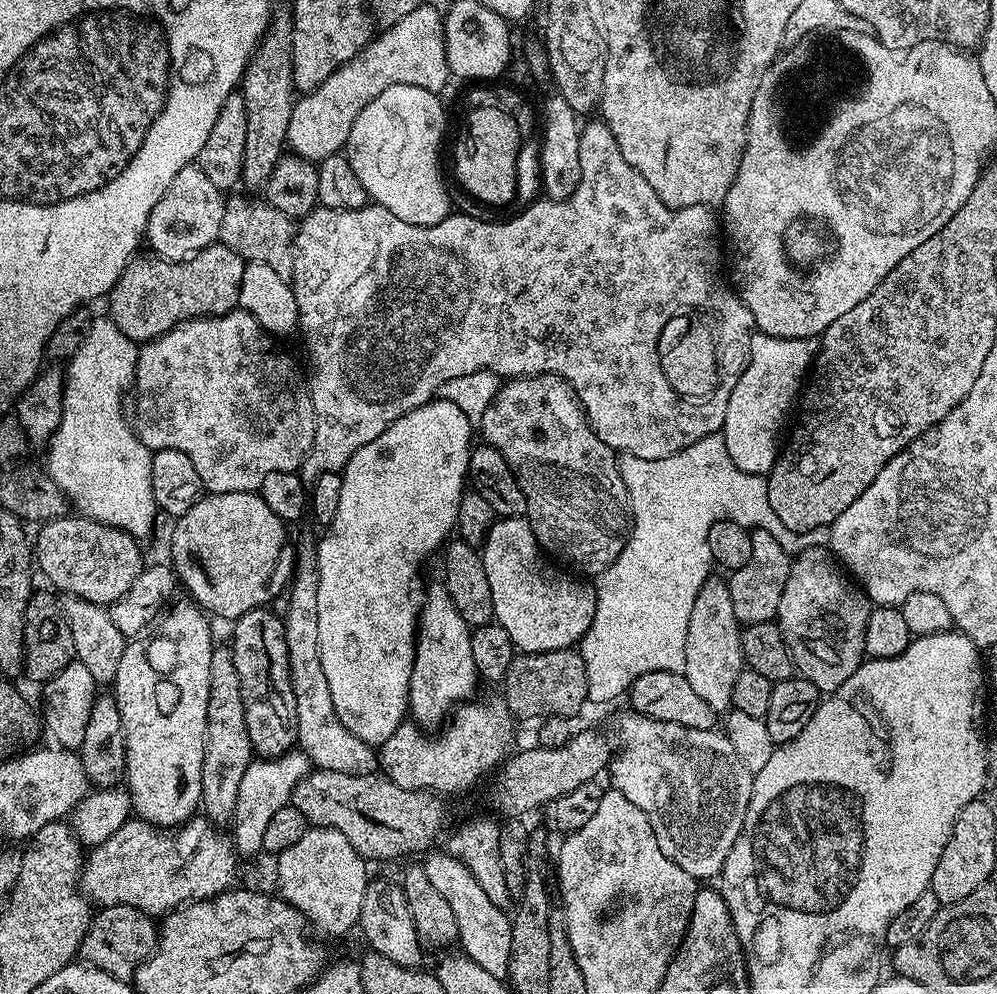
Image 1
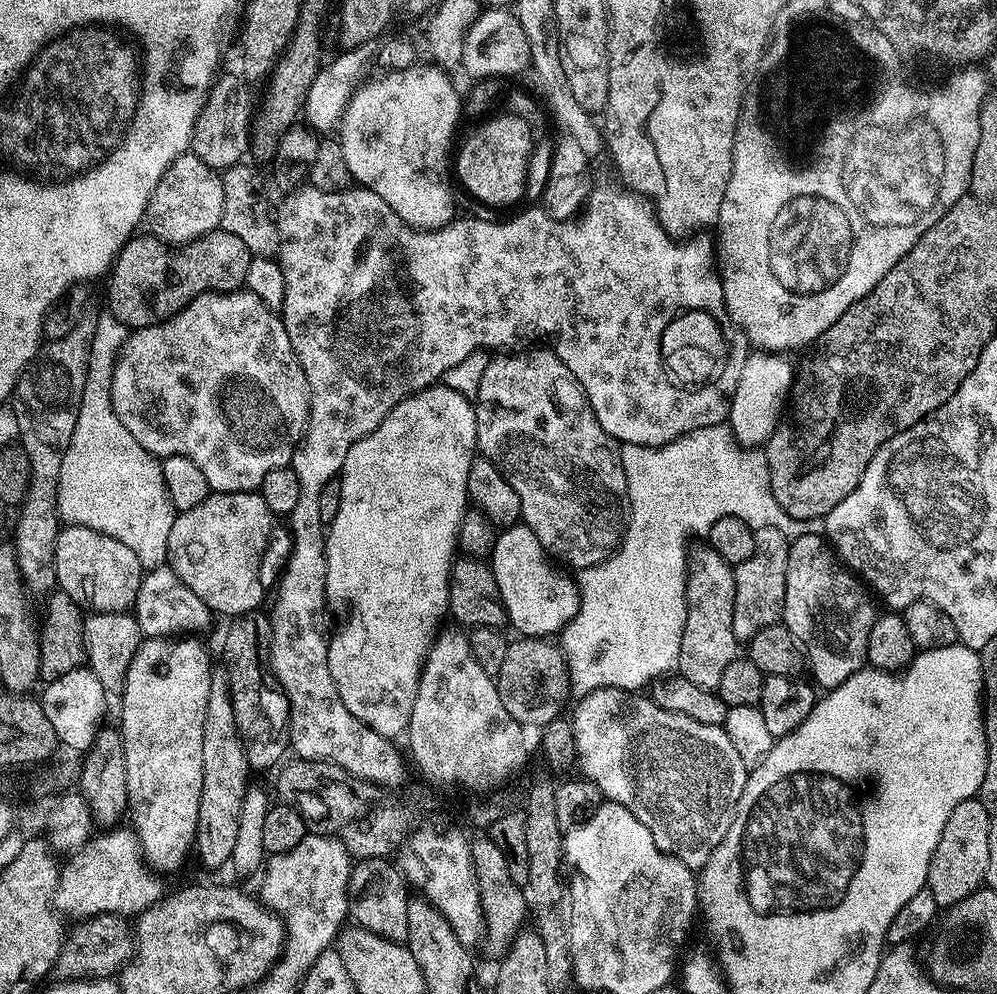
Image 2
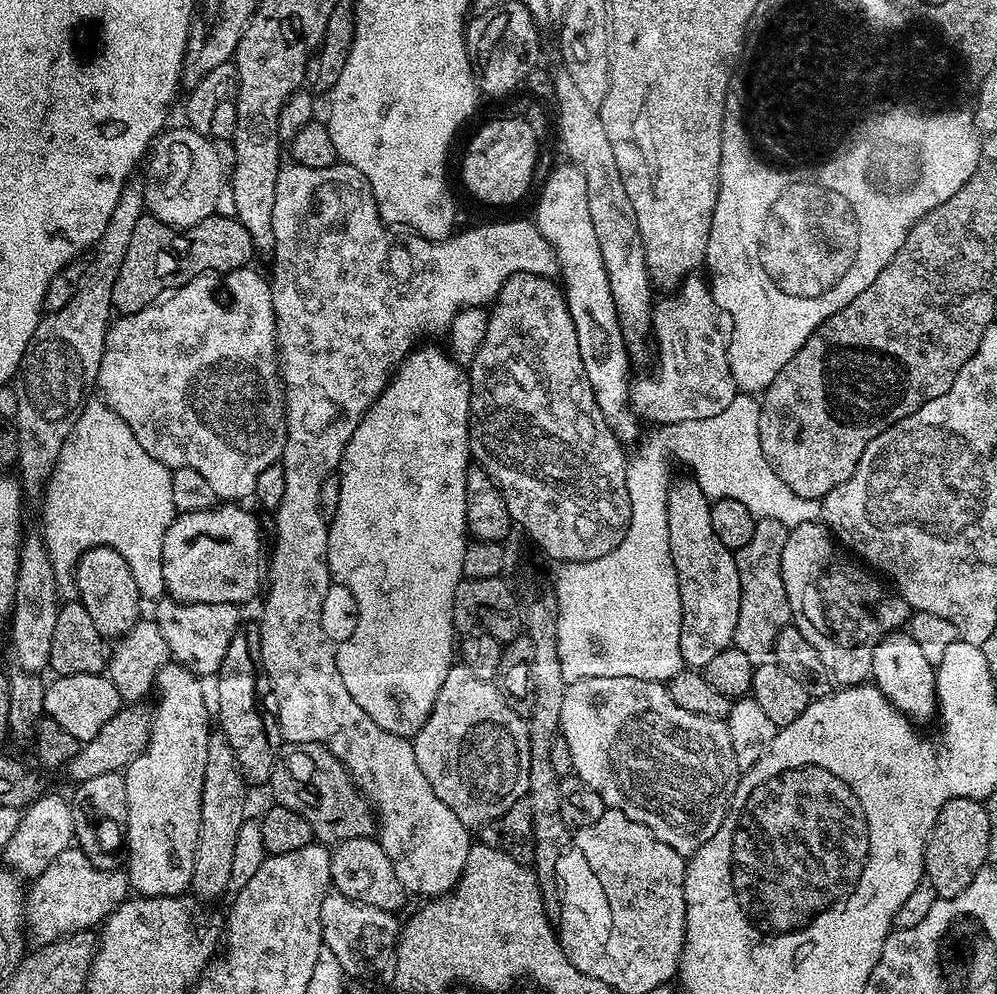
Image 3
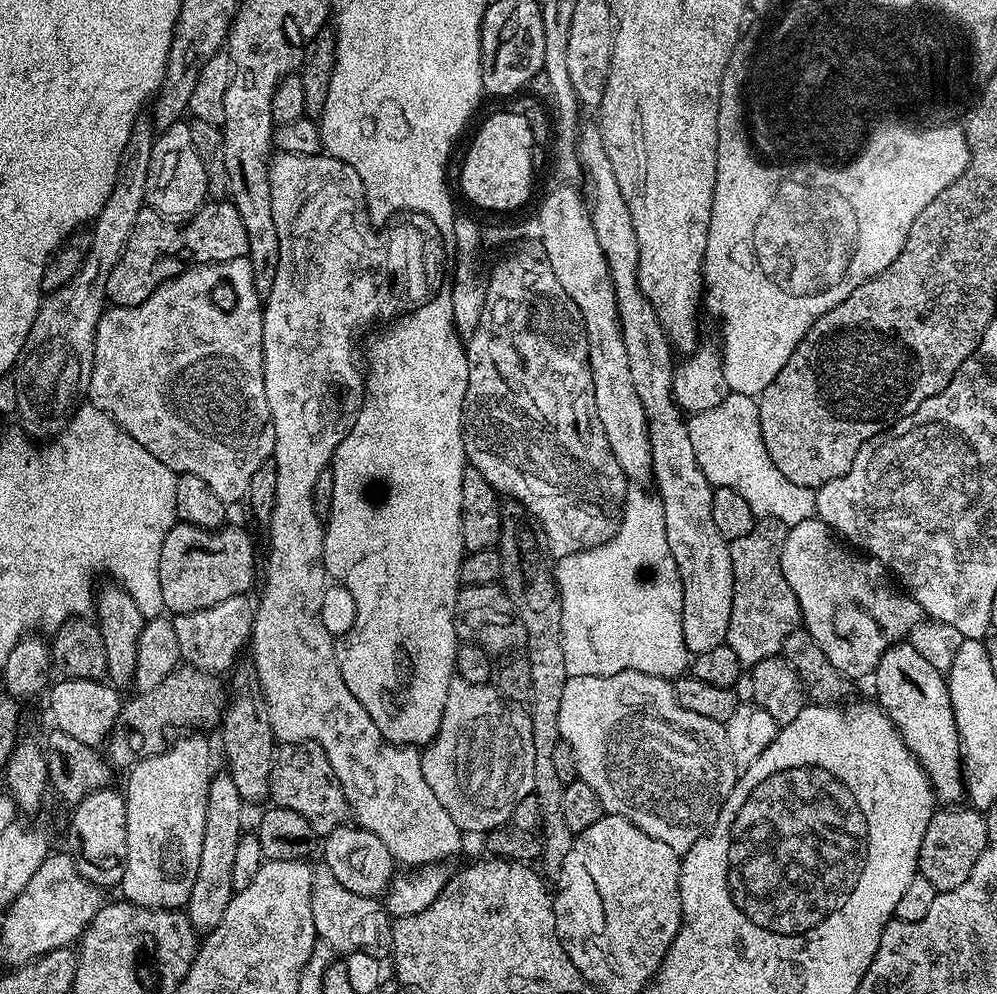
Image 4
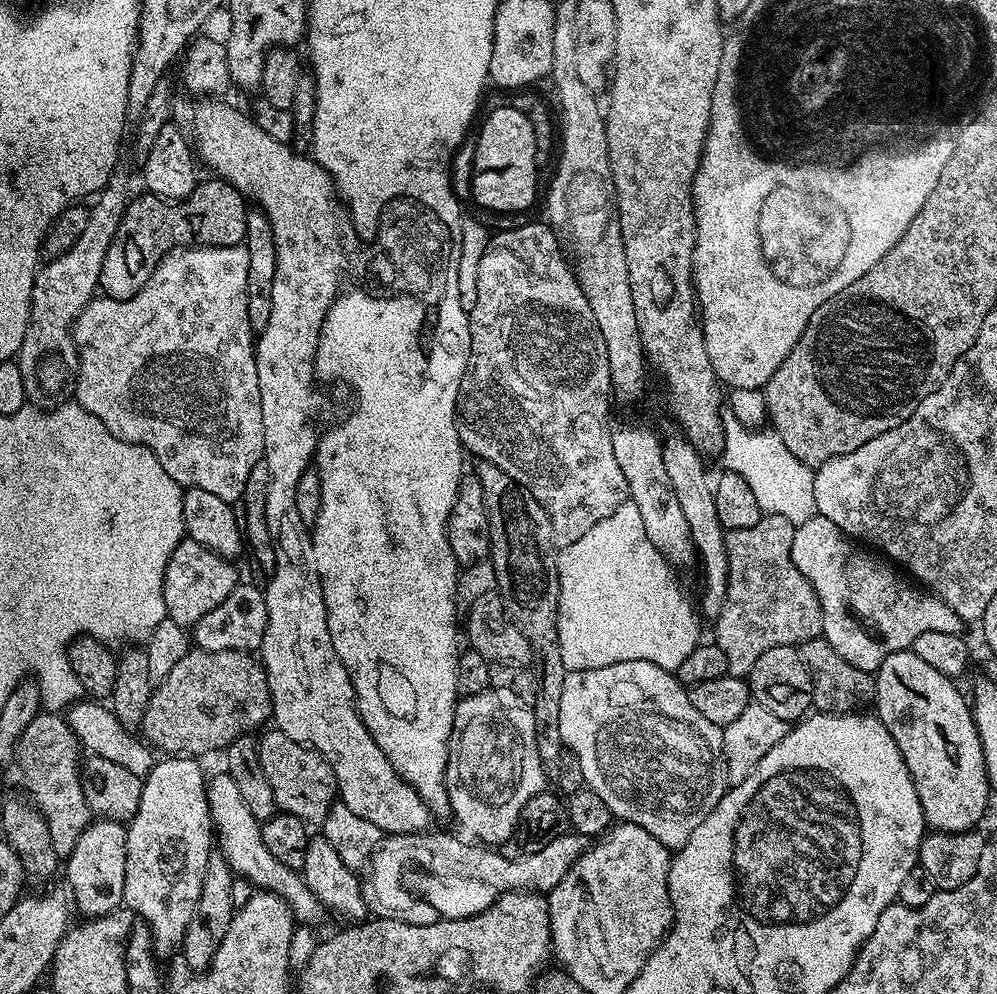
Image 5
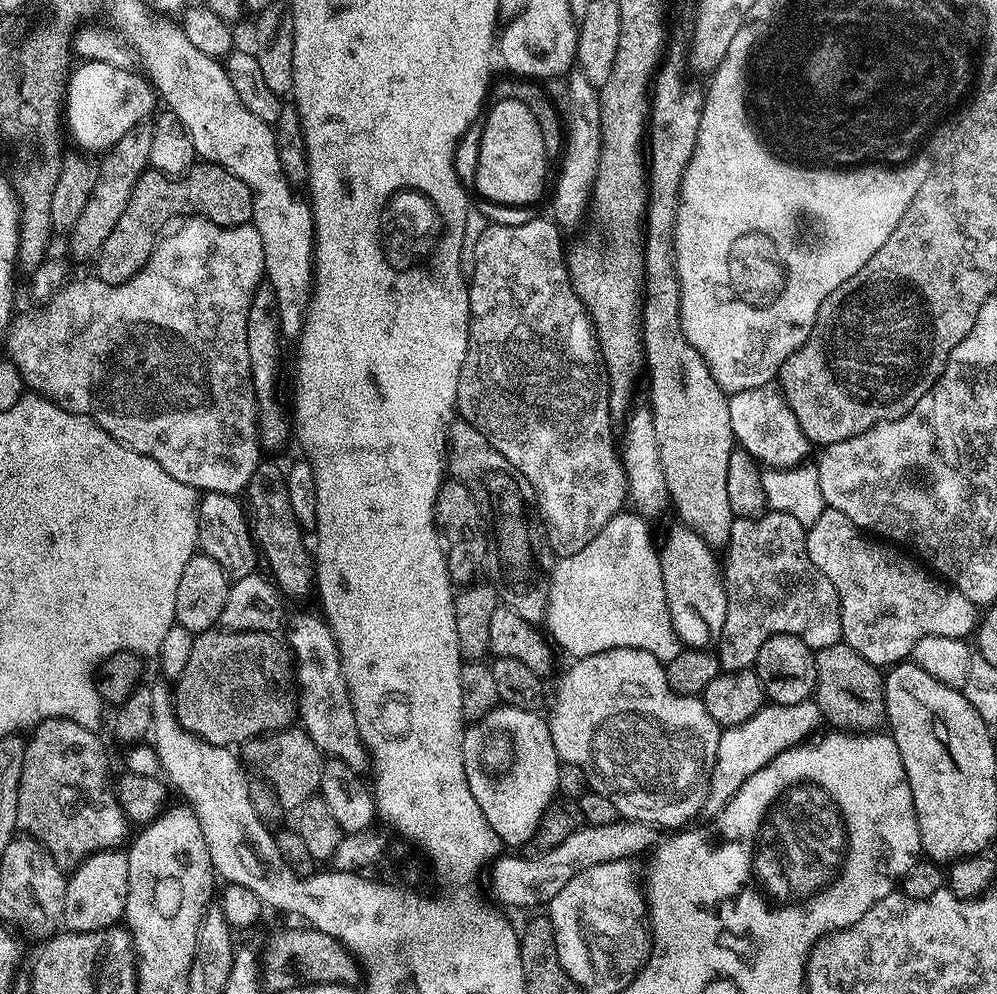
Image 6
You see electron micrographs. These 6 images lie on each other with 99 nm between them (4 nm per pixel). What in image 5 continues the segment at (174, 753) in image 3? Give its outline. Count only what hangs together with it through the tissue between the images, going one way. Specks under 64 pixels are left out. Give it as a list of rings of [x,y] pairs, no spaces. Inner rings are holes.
[[[164,758],[164,761],[153,763],[150,774],[143,777],[142,802],[138,804],[138,810],[134,818],[127,821],[128,837],[126,838],[126,886],[124,887],[124,904],[132,912],[137,912],[148,924],[152,931],[154,948],[157,953],[172,952],[184,943],[186,926],[190,918],[194,918],[194,906],[198,906],[198,894],[202,894],[202,876],[206,874],[206,862],[208,856],[214,850],[214,829],[212,827],[212,814],[208,810],[208,789],[206,787],[206,775],[200,769],[201,761],[196,758]]]

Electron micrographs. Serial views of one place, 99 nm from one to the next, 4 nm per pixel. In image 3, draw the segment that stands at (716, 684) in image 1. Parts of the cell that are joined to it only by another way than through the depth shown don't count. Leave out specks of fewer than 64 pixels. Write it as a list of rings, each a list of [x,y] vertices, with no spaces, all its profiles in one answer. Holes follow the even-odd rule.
[[[695,479],[680,480],[668,490],[668,533],[670,558],[678,578],[682,602],[682,634],[680,649],[685,665],[703,670],[722,650],[733,647],[734,630],[738,626],[738,610],[742,610],[742,586],[738,582],[738,566],[733,549],[722,546],[710,522],[712,504]]]

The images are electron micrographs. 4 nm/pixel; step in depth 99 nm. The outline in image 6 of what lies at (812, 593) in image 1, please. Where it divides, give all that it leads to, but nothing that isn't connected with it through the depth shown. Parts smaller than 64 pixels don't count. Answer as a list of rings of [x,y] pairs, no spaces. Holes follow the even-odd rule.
[[[825,507],[818,522],[807,525],[806,535],[809,558],[834,582],[840,599],[843,643],[871,664],[891,666],[907,661],[914,646],[927,636],[962,640],[975,633],[978,608],[966,594],[941,582],[911,555],[862,534],[846,514]]]

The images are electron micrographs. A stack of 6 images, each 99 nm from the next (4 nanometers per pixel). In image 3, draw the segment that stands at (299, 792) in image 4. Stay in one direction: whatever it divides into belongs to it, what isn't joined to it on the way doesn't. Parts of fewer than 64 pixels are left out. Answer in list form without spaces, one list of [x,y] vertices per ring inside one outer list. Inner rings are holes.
[[[320,744],[291,745],[277,759],[270,781],[271,788],[276,795],[275,803],[302,814],[302,818],[310,822],[313,837],[325,845],[335,846],[342,840],[377,835],[375,815],[352,781],[352,775],[344,769],[335,754]]]

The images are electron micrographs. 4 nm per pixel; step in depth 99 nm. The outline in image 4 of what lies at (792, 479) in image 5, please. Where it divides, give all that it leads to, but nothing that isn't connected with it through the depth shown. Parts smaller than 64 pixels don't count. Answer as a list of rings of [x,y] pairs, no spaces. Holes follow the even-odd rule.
[[[729,391],[728,397],[718,402],[714,410],[693,412],[687,422],[690,446],[694,446],[698,466],[702,466],[702,474],[706,474],[713,489],[738,490],[758,518],[773,516],[791,526],[816,516],[815,491],[790,482],[790,478],[770,462],[770,454],[762,442],[757,397]]]

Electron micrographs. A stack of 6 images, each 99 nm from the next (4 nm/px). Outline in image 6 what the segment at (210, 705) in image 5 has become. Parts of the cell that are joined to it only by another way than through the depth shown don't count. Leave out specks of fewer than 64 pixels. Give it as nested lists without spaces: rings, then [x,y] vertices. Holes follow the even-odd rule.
[[[213,630],[202,632],[192,637],[192,649],[190,658],[186,662],[186,670],[174,681],[174,711],[176,720],[187,732],[200,740],[221,746],[240,746],[245,740],[252,740],[255,736],[263,736],[266,732],[278,732],[281,728],[289,727],[293,723],[298,712],[298,696],[294,691],[294,661],[289,649],[283,643],[276,641],[275,635],[266,632],[226,632]]]

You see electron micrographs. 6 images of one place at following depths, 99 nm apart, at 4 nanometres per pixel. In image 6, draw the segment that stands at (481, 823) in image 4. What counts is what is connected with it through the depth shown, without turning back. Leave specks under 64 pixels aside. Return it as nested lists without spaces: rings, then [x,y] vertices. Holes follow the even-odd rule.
[[[497,706],[481,720],[469,723],[462,738],[462,762],[472,800],[485,815],[490,830],[500,839],[501,845],[522,846],[534,834],[546,806],[558,796],[559,754],[554,750],[552,729],[540,712],[527,712],[507,706]]]

